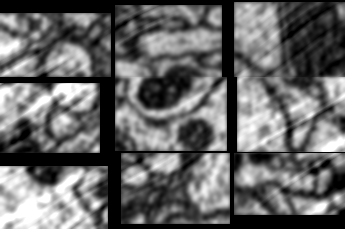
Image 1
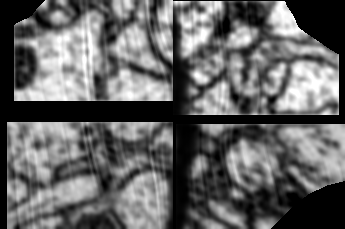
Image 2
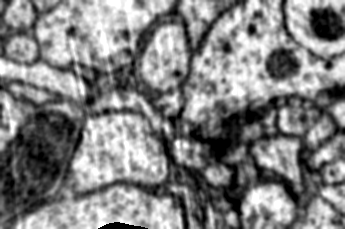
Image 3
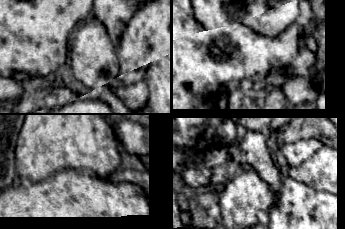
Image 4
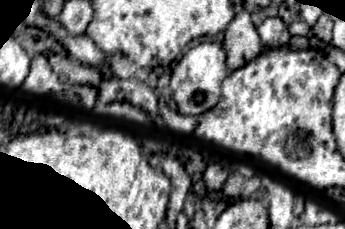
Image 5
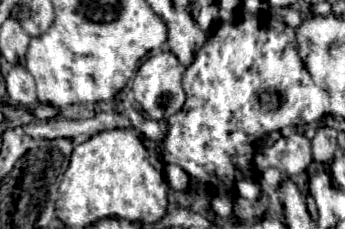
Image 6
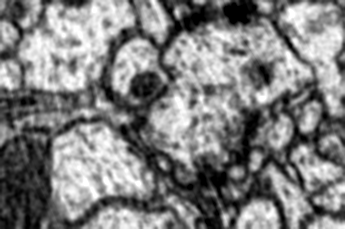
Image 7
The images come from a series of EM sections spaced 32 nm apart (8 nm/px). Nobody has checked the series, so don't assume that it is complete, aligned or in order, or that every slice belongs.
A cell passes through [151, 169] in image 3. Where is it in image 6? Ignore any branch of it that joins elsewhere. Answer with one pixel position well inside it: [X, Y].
[109, 175]

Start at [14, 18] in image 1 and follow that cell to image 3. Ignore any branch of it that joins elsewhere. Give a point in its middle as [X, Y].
[337, 171]

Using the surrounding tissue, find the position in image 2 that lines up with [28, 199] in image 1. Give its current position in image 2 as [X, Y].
[49, 89]

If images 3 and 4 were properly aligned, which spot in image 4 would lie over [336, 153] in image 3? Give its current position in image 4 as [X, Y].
[296, 135]

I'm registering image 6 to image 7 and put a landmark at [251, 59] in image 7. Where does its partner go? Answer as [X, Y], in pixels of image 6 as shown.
[266, 80]

